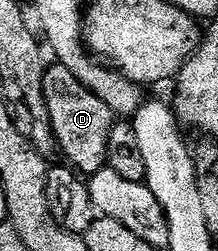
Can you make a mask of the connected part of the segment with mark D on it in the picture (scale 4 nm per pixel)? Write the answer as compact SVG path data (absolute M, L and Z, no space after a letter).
M52 65L44 73L44 96L50 109L52 132L56 137L59 154L64 154L67 166L84 177L91 177L104 170L108 162L108 142L112 126L118 122L117 116L70 69Z

